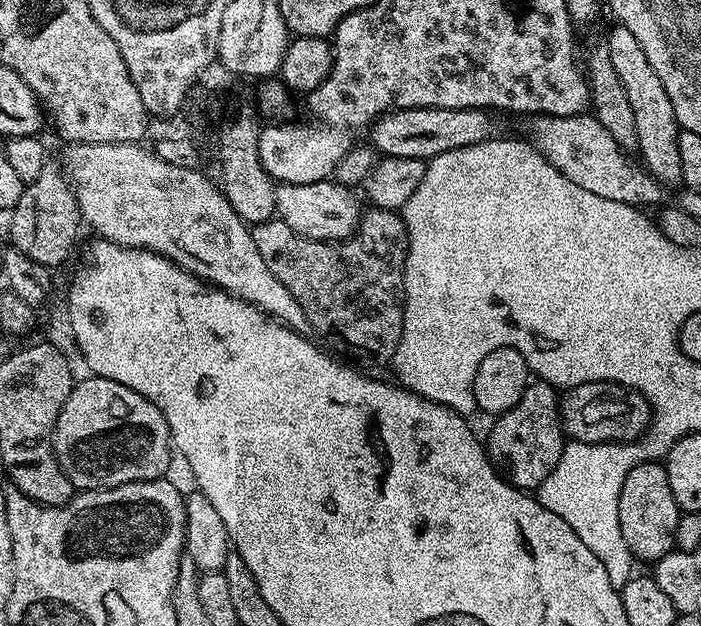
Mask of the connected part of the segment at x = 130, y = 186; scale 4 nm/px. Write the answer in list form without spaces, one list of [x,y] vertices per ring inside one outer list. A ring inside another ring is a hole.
[[[69,143],[66,175],[71,183],[80,207],[80,218],[96,231],[97,237],[114,242],[123,248],[144,248],[173,260],[193,276],[207,280],[213,288],[229,292],[255,308],[261,308],[273,320],[279,320],[288,328],[301,334],[309,331],[310,325],[298,298],[270,274],[266,261],[254,246],[249,225],[234,214],[230,202],[220,191],[215,179],[207,180],[200,170],[182,170],[182,166],[170,166],[162,162],[155,151],[144,149],[143,143],[135,144],[73,144]]]

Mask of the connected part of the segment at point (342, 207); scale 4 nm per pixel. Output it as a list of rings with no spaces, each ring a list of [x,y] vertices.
[[[329,178],[309,184],[276,184],[276,216],[298,234],[311,240],[347,240],[360,225],[362,207],[356,201],[357,193],[344,184]]]

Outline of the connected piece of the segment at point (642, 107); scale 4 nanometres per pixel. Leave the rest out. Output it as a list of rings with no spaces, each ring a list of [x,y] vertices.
[[[616,26],[613,29],[606,37],[606,43],[610,50],[610,62],[622,86],[626,86],[626,98],[630,98],[630,106],[634,109],[634,130],[638,130],[636,148],[641,156],[639,159],[647,175],[653,176],[662,186],[679,185],[682,181],[682,161],[678,154],[678,138],[682,129],[674,118],[674,106],[670,106],[670,98],[654,66],[650,66],[646,59],[638,38],[634,38],[634,34],[625,28]]]

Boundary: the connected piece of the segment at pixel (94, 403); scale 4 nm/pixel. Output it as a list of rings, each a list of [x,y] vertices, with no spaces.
[[[85,375],[85,380],[73,383],[72,393],[66,398],[56,419],[56,429],[52,435],[52,448],[60,468],[70,478],[73,489],[95,490],[97,488],[117,488],[139,480],[159,480],[167,477],[172,464],[174,449],[172,436],[168,433],[166,418],[142,394],[114,382],[110,378]]]

